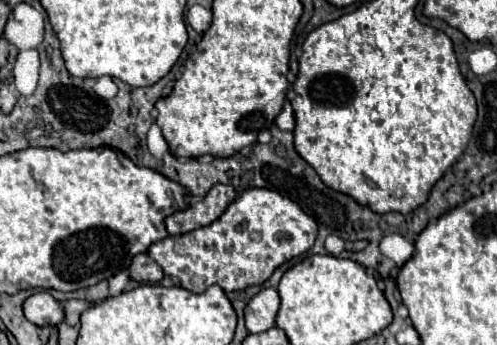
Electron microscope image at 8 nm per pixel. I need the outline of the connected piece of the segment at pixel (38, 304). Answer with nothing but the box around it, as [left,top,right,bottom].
[23,291,65,325]

